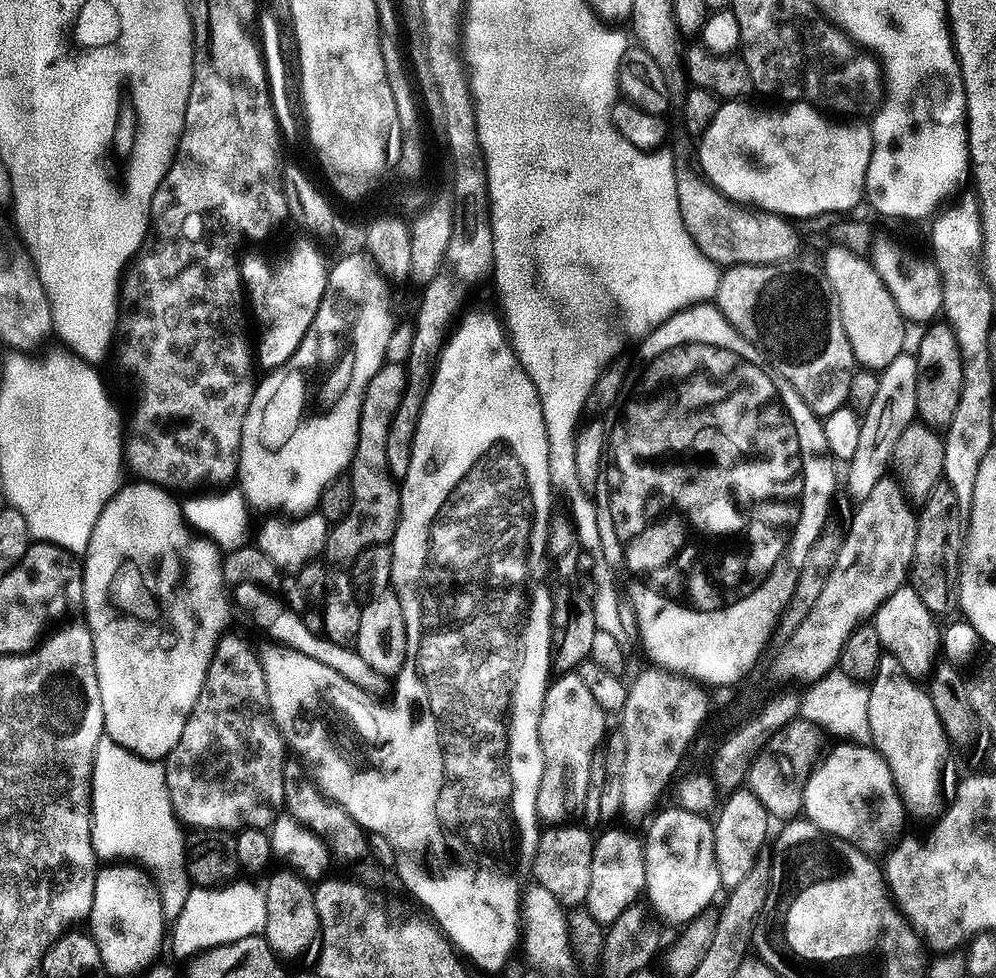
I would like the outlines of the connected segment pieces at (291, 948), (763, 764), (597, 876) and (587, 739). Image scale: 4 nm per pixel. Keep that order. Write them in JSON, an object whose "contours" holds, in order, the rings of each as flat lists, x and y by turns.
{"contours":[[[273,871,267,877,268,888,263,889,266,902,266,926,262,935,277,957,287,962,287,960,296,960,299,956,306,955,311,948,313,951,317,947,320,939,320,923,314,910,313,889,309,881,299,876,297,872,283,871,276,873]],[[797,718,779,728,764,741,763,748,756,753,752,759,752,765,749,766,746,773,746,788,752,792,764,804,764,809,768,811,769,817,780,819,780,822,787,822,801,815,804,807,804,787,810,778,812,769,816,767,825,751,826,743,825,733,816,724,811,724,806,719]],[[608,826,601,836,595,837,590,862,590,894,586,894,584,904,588,912,602,925,610,925,626,906,637,903,645,895,646,862,641,837,635,836,627,827]],[[579,674,557,675,544,695,540,715,540,745,544,769,538,786,536,812,548,826,560,826,577,819,590,796,591,762,605,739,606,713,594,702]]]}

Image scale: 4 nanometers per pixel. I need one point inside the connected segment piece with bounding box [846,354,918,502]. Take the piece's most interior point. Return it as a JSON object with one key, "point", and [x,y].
{"point":[894,408]}

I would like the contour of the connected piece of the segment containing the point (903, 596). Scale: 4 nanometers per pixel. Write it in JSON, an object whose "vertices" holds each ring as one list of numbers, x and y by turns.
{"vertices":[[911,586,898,587,886,596,876,608,874,623,878,630,881,649,887,655,898,658,906,674,910,674,917,682,931,677,942,648,942,628,941,625,936,625,937,617,928,609,926,602,918,598]]}

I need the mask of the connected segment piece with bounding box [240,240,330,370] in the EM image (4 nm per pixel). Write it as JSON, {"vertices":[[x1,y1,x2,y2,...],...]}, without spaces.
{"vertices":[[300,240,288,252,288,257,273,270,260,256,243,257,240,260,240,279,247,295,250,297,250,304,256,307,256,316,264,323,265,332,260,336,260,348,258,344,258,364,264,370,275,370,281,368,291,360,298,350,300,343,312,324,314,314,318,310,320,300,324,296,324,287,328,285,328,274,330,268,324,265,324,256,316,249,312,240]]}

